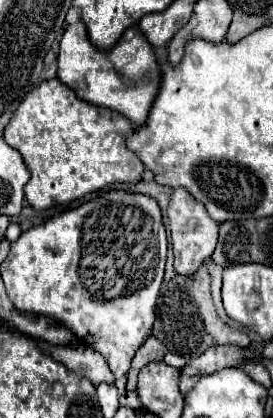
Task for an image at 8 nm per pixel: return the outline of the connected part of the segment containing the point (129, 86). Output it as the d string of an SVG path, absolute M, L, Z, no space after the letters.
M77 21L73 25L67 25L59 41L57 79L77 91L79 99L113 109L125 115L131 123L143 125L147 121L147 113L161 83L161 69L155 59L153 47L147 43L143 33L135 25L121 35L119 43L103 51L89 41L85 25Z

